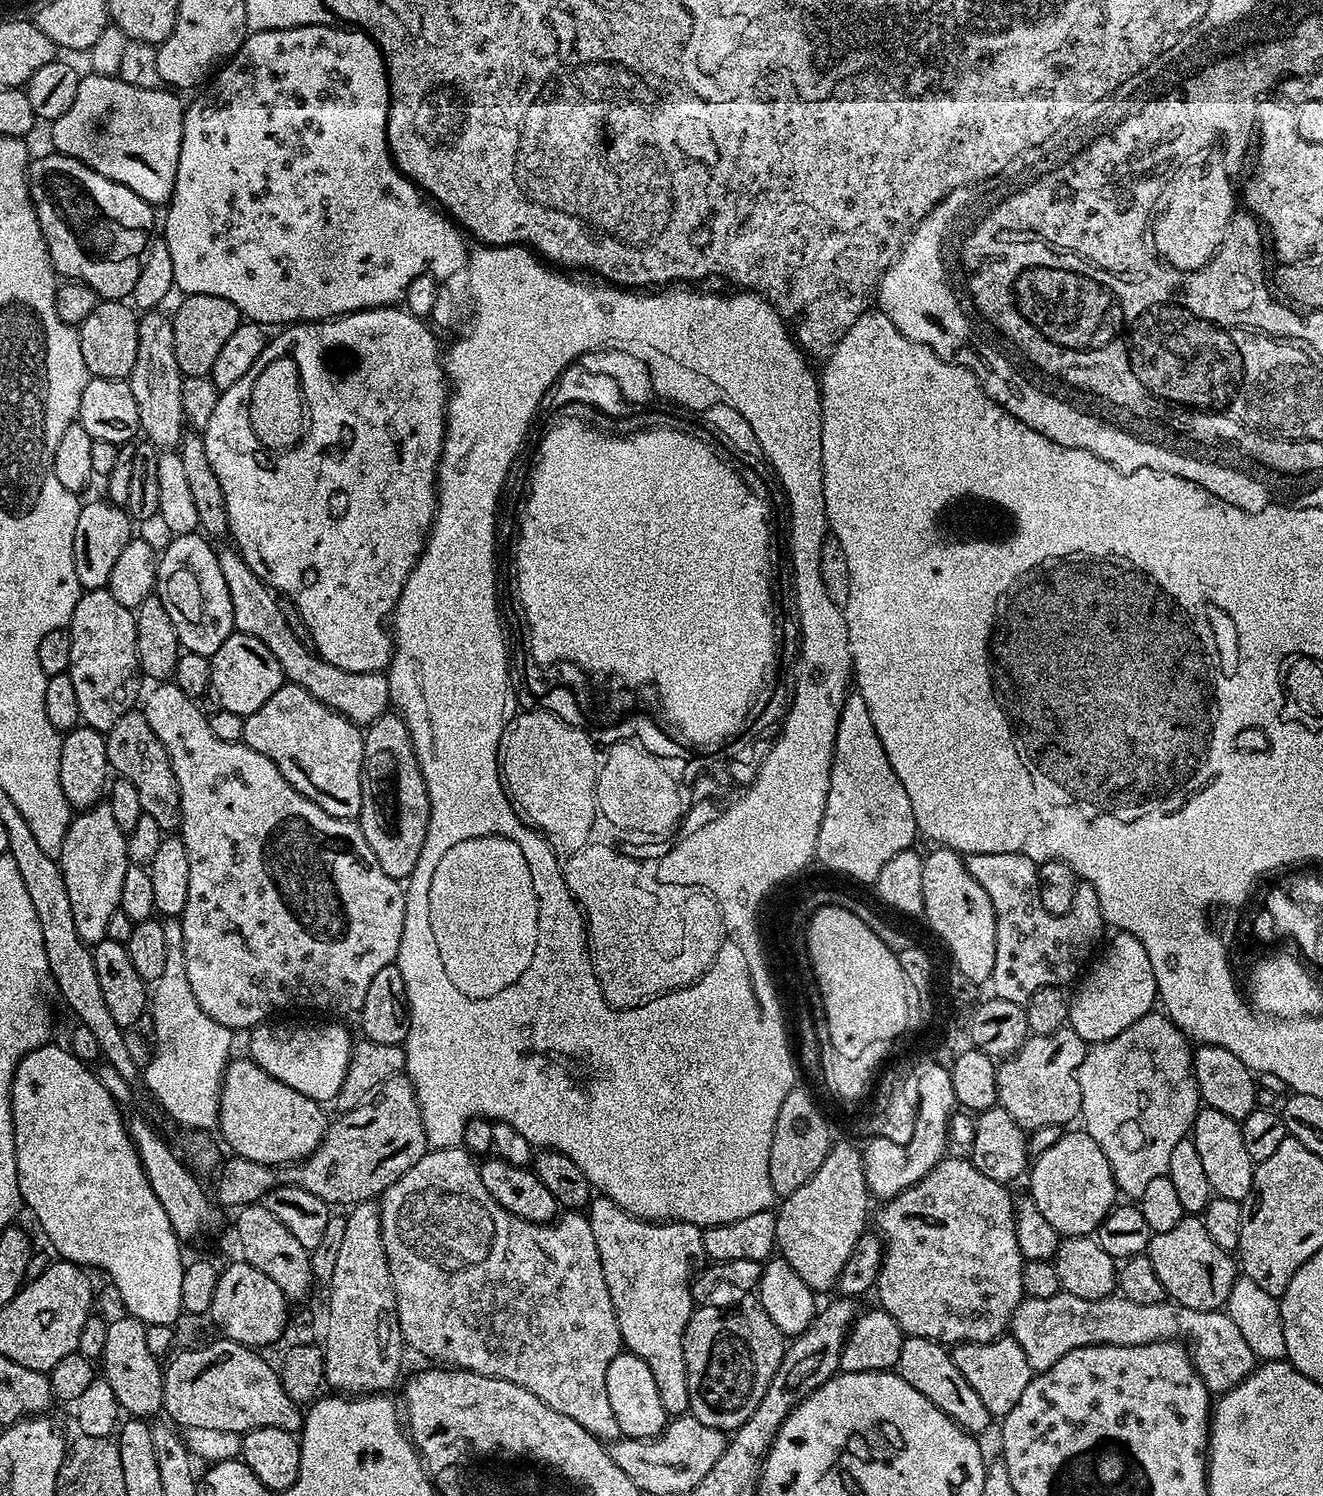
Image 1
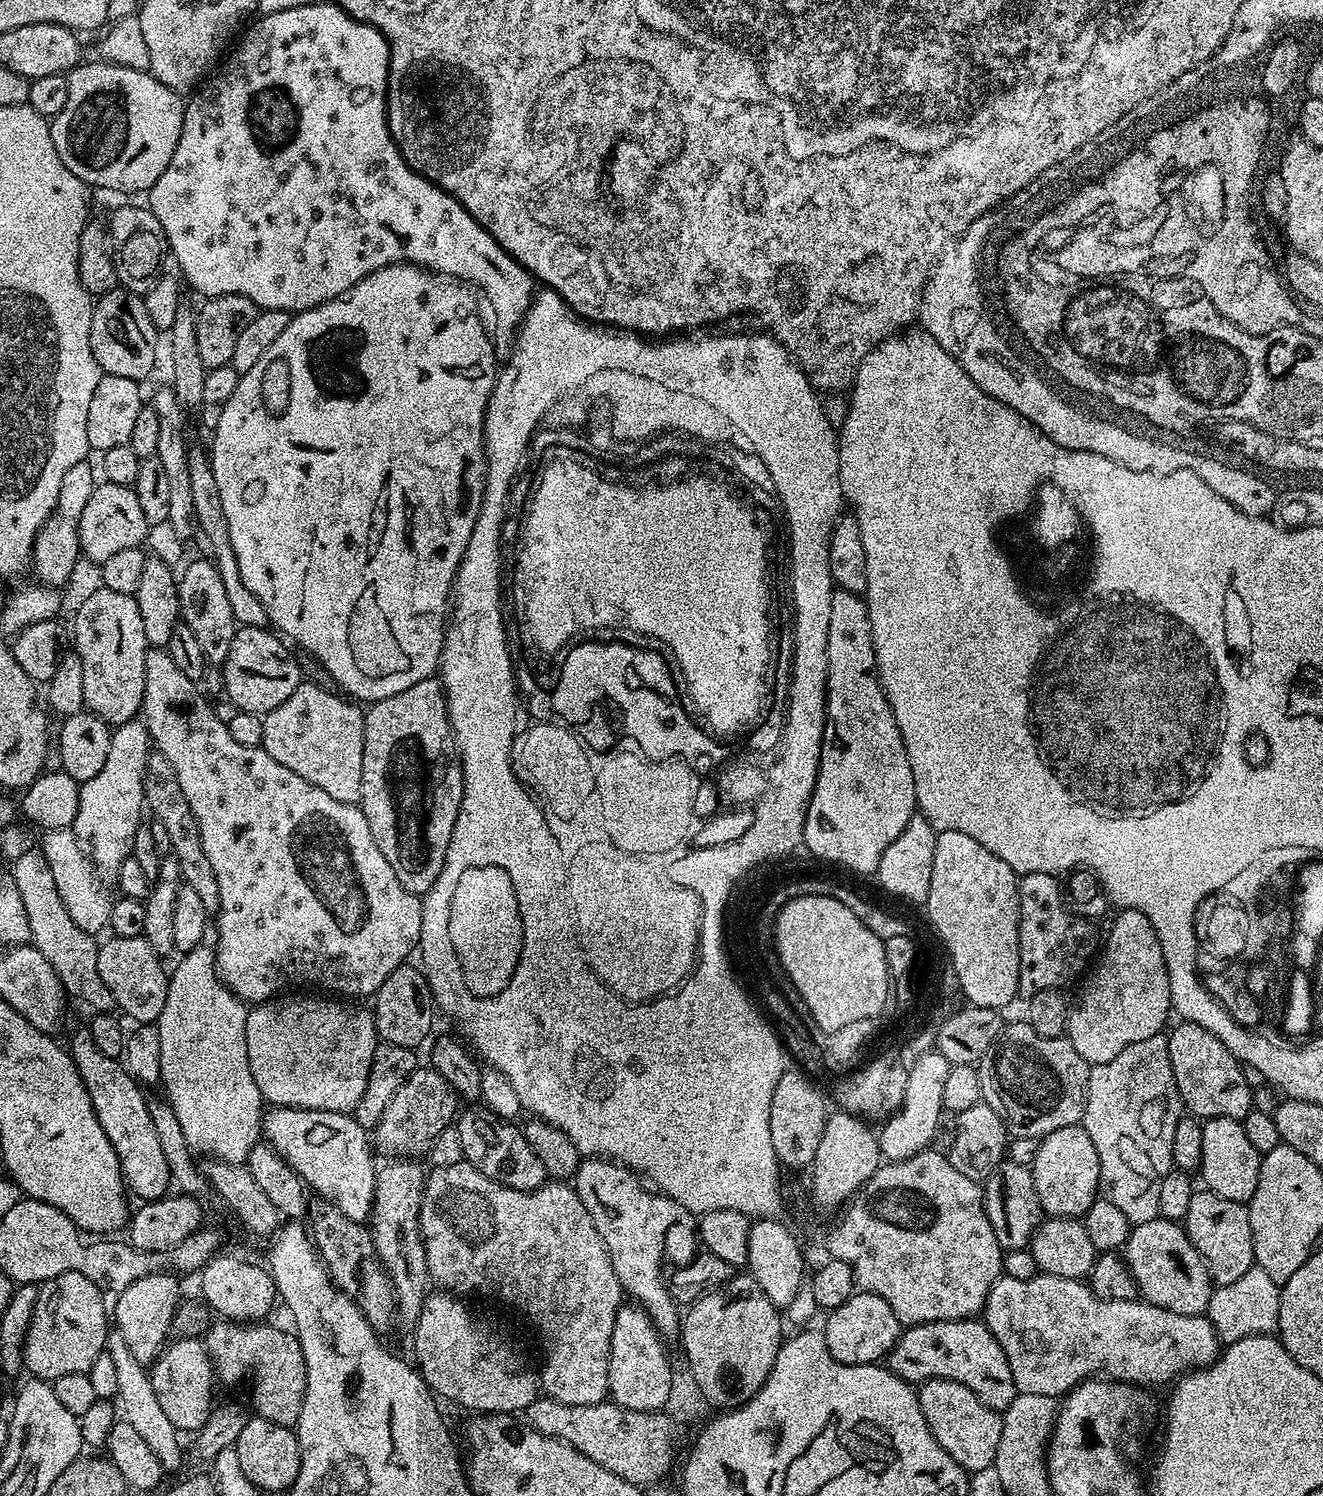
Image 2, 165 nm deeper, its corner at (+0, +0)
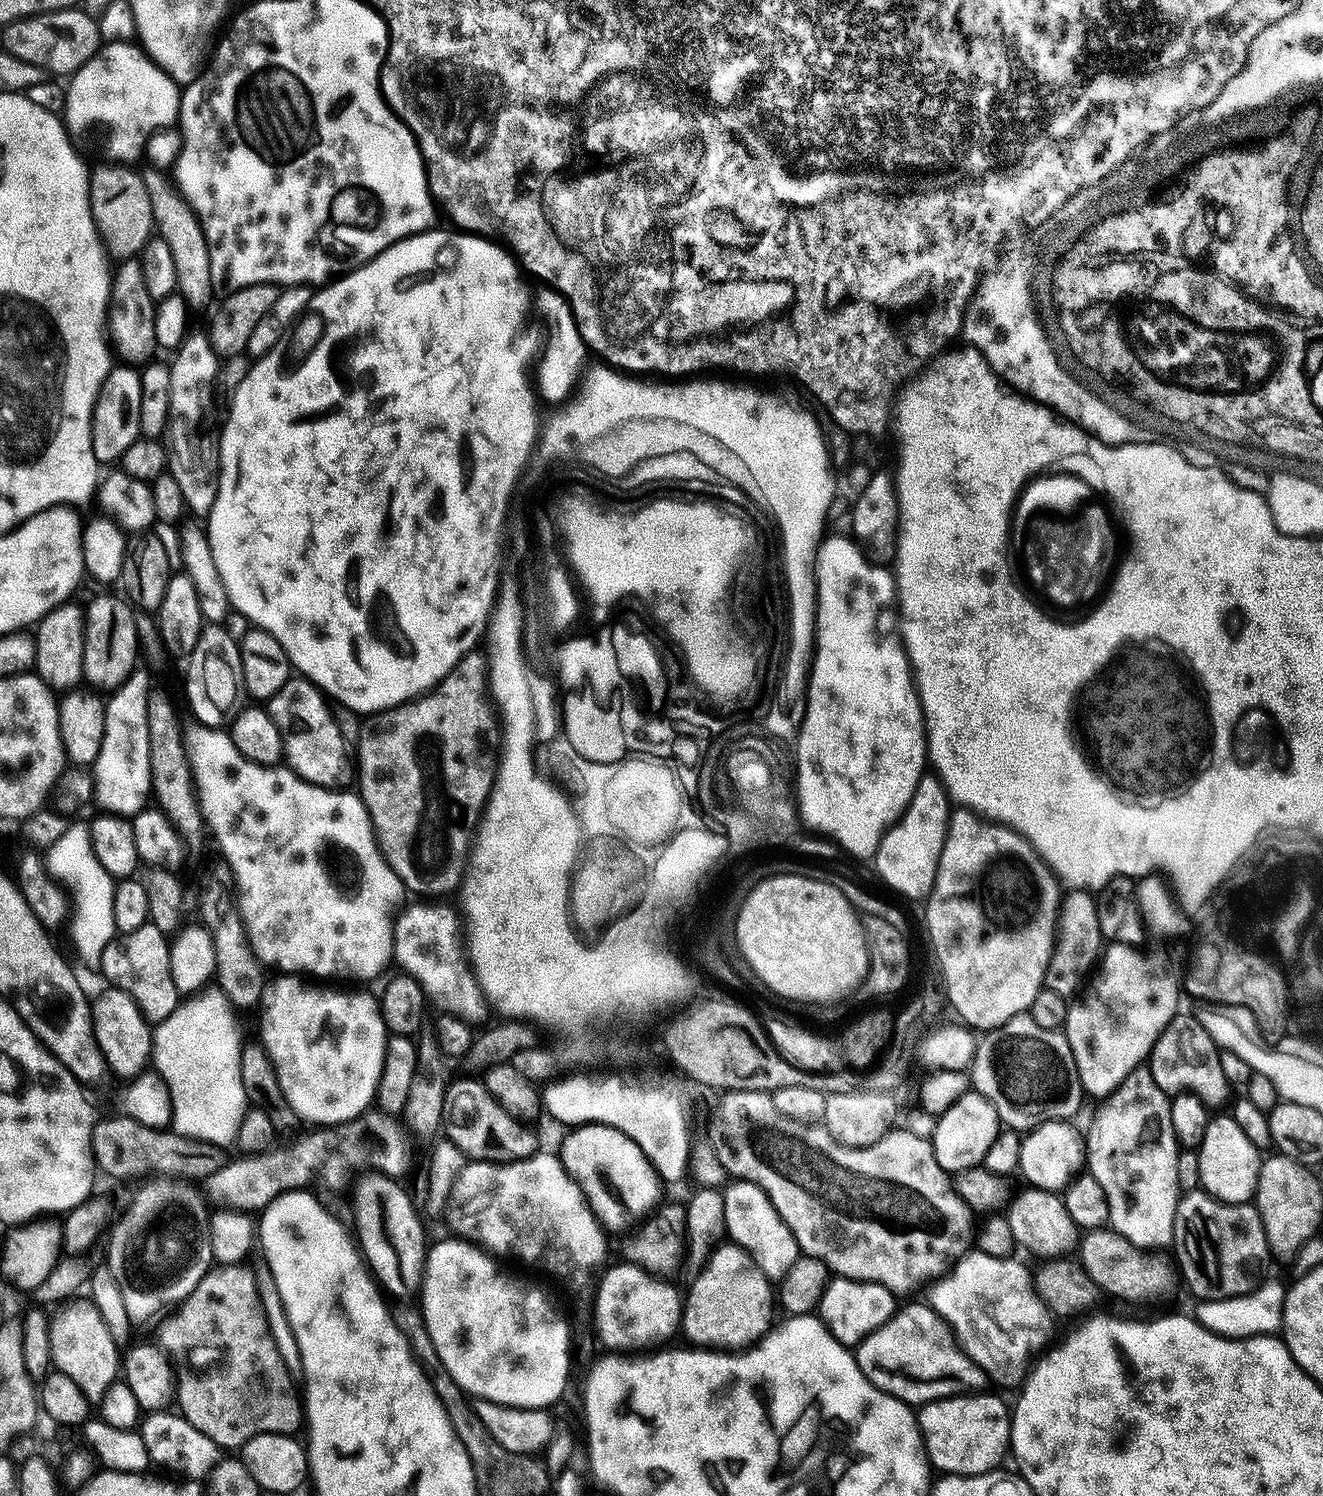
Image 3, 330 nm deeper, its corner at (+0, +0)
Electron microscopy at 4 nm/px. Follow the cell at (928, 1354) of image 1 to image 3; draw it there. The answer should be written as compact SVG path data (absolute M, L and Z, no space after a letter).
M957 1394L945 1400L931 1400L919 1409L920 1436L924 1440L924 1450L928 1463L937 1473L950 1476L981 1476L995 1472L1001 1467L1004 1456L1009 1455L1012 1438L1012 1418L1009 1405L1004 1405L996 1396L988 1394Z

